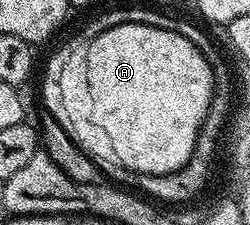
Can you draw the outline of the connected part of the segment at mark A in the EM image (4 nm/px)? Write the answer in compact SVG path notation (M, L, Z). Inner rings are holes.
M124 23L120 27L105 29L98 41L90 47L90 89L94 89L94 109L98 109L98 121L106 125L118 157L126 161L126 171L137 175L176 173L185 167L194 154L198 132L210 113L213 99L213 71L208 59L184 35L176 31L162 30L151 25Z

